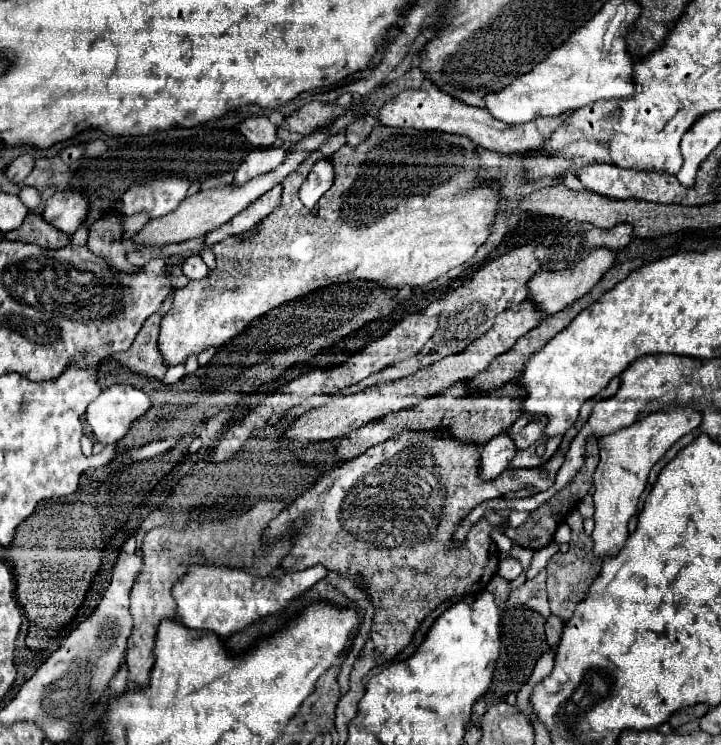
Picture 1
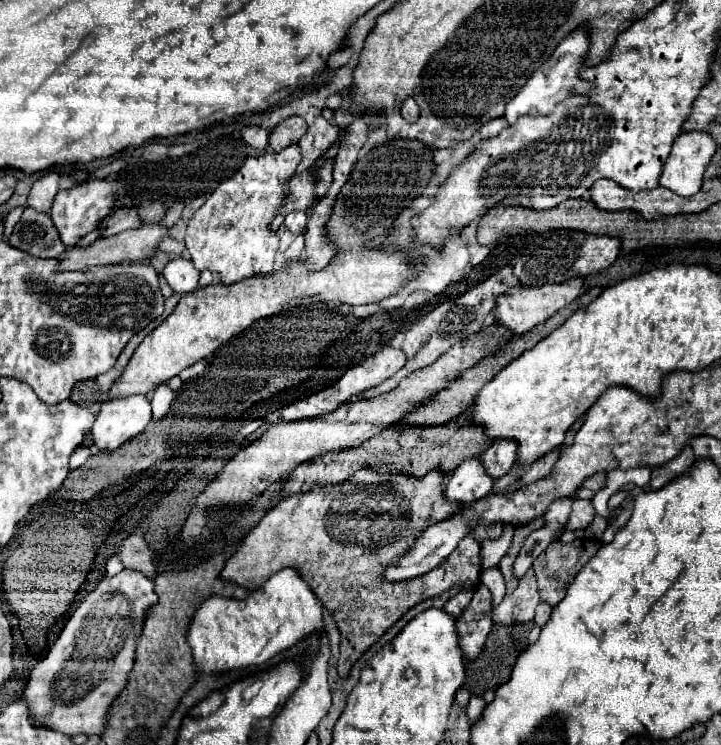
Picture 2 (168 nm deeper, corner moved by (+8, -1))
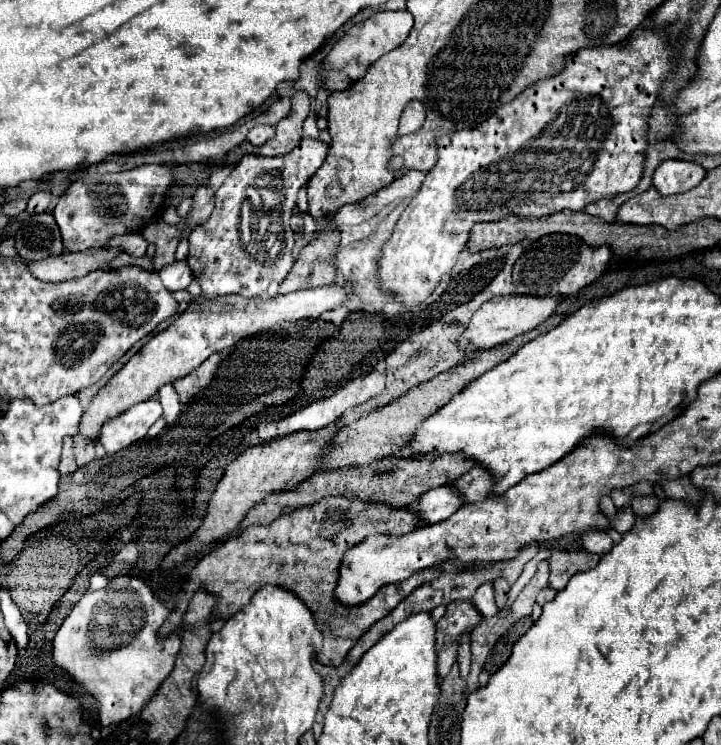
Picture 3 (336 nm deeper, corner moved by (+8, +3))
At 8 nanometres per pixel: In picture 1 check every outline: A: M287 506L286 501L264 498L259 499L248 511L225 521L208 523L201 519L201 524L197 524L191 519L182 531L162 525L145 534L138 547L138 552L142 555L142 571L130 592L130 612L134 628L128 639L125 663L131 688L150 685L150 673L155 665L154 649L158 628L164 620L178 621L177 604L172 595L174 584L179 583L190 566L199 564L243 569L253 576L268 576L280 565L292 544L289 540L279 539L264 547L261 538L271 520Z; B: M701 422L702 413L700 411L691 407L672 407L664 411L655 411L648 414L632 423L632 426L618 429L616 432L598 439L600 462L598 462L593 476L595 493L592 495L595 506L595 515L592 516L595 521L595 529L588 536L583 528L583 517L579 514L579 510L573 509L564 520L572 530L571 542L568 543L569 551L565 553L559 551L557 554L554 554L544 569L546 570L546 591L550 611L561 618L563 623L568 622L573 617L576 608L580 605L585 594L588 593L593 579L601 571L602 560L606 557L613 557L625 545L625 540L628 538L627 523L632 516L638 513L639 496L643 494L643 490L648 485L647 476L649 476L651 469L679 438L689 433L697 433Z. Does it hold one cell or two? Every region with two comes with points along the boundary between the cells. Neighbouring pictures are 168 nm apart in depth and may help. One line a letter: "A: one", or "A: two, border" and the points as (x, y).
A: one
B: two, border (590, 535), (593, 543), (593, 554), (601, 560)

